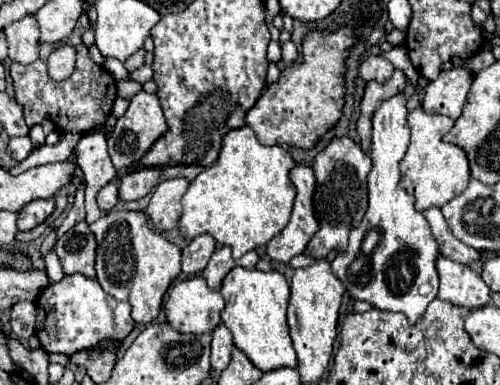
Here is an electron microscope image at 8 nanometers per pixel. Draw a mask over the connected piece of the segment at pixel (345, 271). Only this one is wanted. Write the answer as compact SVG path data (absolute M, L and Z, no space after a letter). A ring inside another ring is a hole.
M404 92L388 98L374 112L374 134L370 150L372 170L368 174L368 210L360 226L350 232L348 248L340 252L330 266L354 300L364 300L378 310L402 312L410 324L416 324L426 306L436 298L436 258L440 256L440 252L426 218L414 208L414 196L410 196L398 184L398 162L404 158L410 140L406 118L408 108ZM372 230L378 234L378 240L372 252L366 254L362 250L362 244Z

